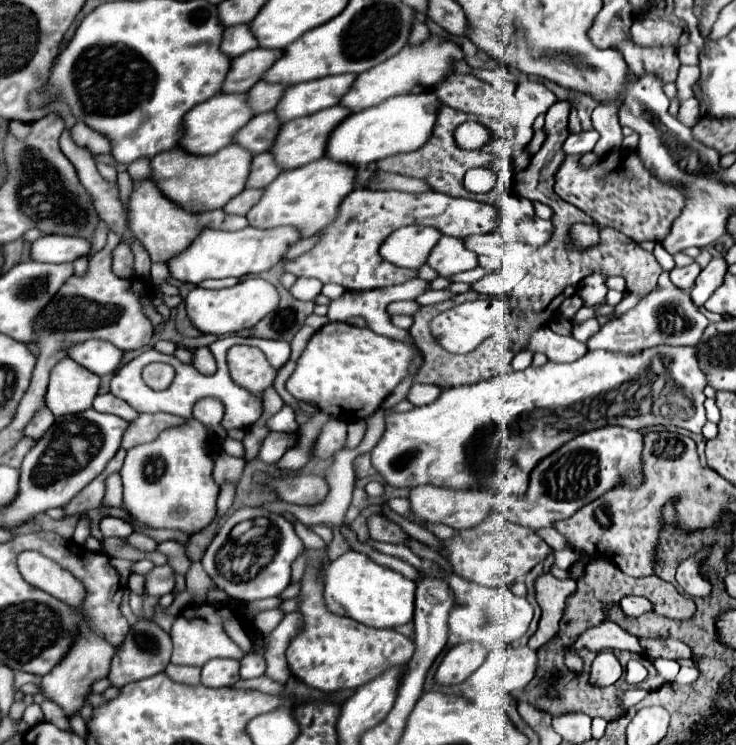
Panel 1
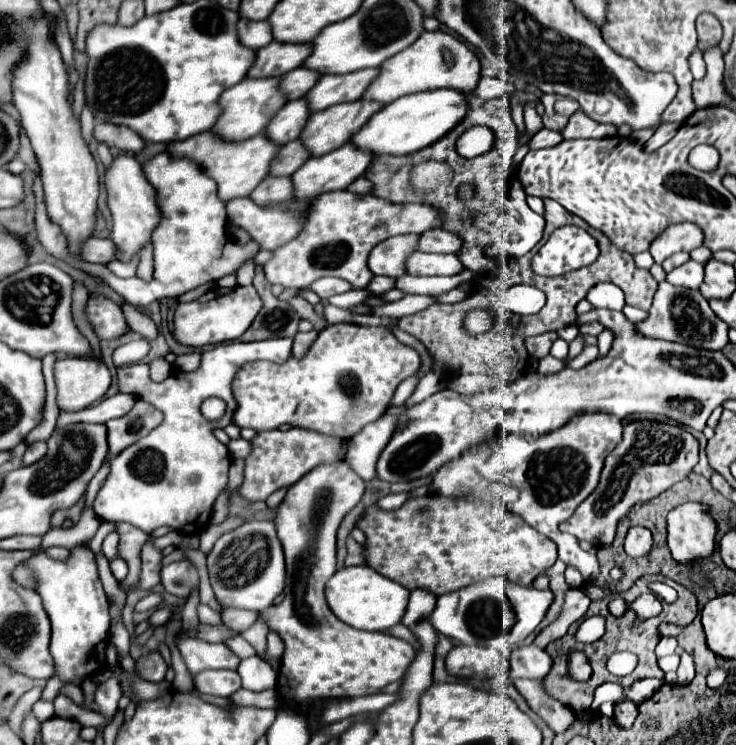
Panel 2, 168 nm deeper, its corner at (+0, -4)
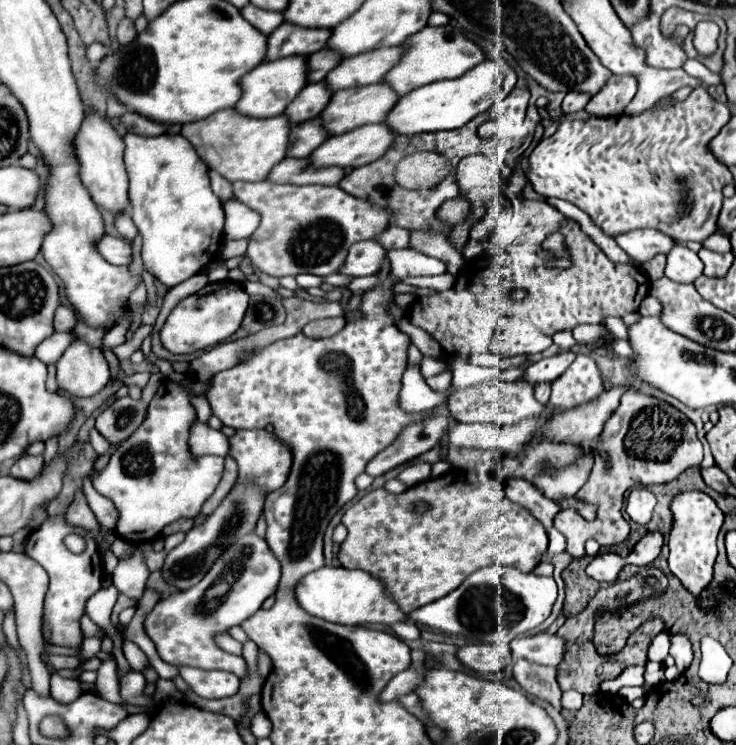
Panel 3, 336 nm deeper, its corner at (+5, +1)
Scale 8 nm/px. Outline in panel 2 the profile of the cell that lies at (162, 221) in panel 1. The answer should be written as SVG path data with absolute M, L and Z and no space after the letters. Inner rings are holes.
M119 154L113 162L105 168L105 190L107 190L107 206L113 216L113 232L111 240L121 250L121 262L129 262L133 254L137 254L149 238L141 238L141 234L151 234L153 228L159 224L161 212L157 208L155 188L147 182L141 172L141 164L131 154Z

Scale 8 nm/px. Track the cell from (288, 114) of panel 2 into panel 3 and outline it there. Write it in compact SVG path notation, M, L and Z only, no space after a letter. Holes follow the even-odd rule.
M320 81L316 85L306 85L296 95L296 99L286 107L284 115L288 117L290 123L310 121L320 115L320 109L324 109L324 105L328 103L328 97L332 97L332 93L328 93L328 89L324 89L324 81Z

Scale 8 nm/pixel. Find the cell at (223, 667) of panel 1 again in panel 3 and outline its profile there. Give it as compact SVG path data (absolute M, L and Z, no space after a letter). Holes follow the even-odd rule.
M188 665L178 667L178 671L182 679L188 683L188 687L206 699L232 697L238 693L238 687L240 687L240 679L228 671L220 671L220 669L206 671L206 669L188 667Z

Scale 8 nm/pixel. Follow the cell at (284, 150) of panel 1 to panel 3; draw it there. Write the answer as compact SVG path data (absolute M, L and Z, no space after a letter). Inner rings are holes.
M376 83L376 85L366 85L360 89L344 89L340 93L334 93L332 99L328 101L328 105L322 111L322 127L328 131L328 135L342 135L348 133L356 127L368 125L368 123L380 123L388 111L394 107L394 103L398 101L398 95L384 83Z

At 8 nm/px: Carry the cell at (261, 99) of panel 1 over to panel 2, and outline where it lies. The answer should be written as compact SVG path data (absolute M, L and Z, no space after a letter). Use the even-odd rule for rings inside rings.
M291 70L281 78L281 90L287 94L289 100L303 98L315 84L321 74L313 74L313 70Z

